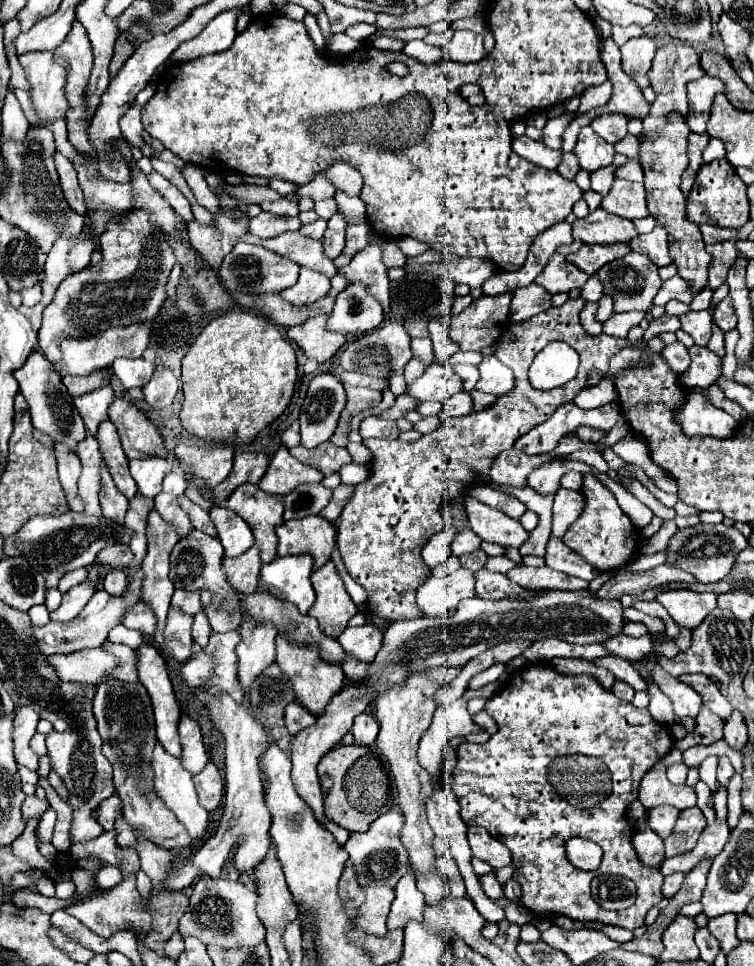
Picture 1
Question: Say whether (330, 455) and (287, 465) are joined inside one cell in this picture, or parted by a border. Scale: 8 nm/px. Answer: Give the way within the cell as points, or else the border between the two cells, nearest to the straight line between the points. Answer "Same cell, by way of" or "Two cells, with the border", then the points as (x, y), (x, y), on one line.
Two cells, with the border (289, 449), (291, 456), (294, 456), (299, 462), (307, 466), (320, 470), (324, 476)

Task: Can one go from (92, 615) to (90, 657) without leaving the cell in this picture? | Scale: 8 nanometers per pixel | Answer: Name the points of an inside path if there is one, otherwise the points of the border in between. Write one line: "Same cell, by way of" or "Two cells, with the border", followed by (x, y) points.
Two cells, with the border (50, 657), (55, 654), (72, 654), (77, 650), (84, 650), (85, 648), (103, 647)

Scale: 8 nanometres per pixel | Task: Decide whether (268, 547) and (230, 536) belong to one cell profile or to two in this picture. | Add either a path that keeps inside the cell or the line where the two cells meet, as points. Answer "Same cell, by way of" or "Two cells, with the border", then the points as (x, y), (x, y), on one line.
Two cells, with the border (211, 505), (222, 506), (239, 514), (249, 525), (249, 528), (251, 528), (254, 543)

